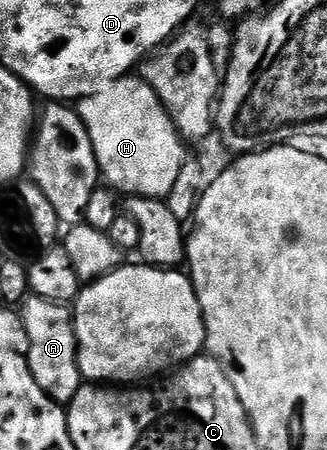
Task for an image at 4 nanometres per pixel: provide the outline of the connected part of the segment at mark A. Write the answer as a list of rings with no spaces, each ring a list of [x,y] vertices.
[[[30,293],[20,303],[20,314],[24,329],[28,333],[28,361],[36,385],[40,385],[40,389],[44,389],[44,393],[48,393],[48,397],[52,397],[58,403],[69,404],[70,399],[76,397],[76,393],[84,385],[78,368],[78,338],[74,332],[74,317],[71,308],[60,303],[44,301],[44,297]]]

